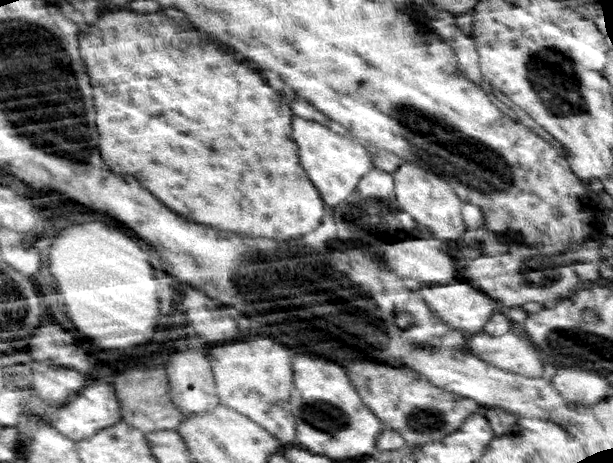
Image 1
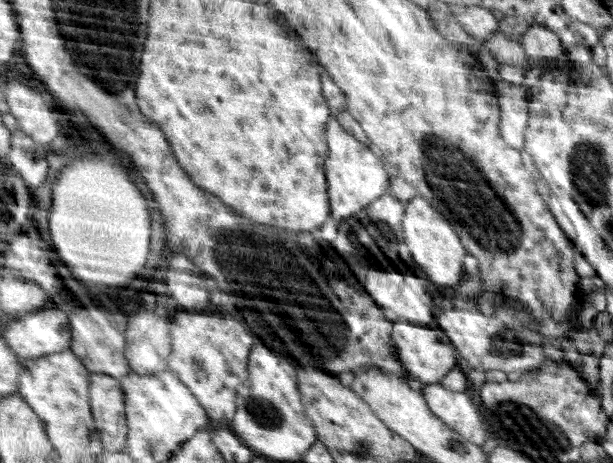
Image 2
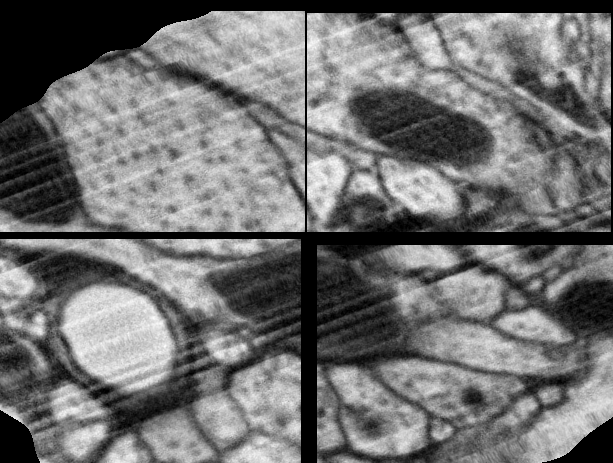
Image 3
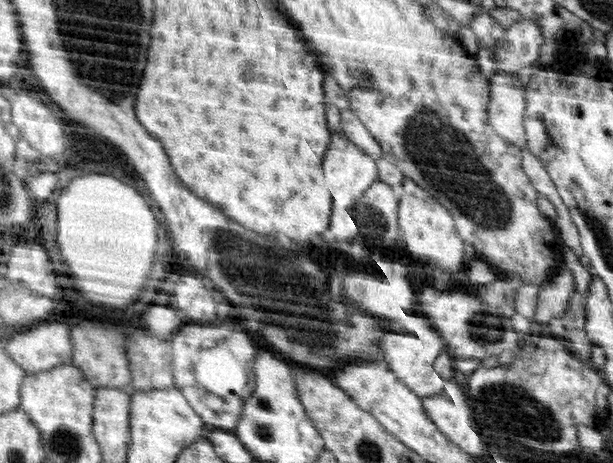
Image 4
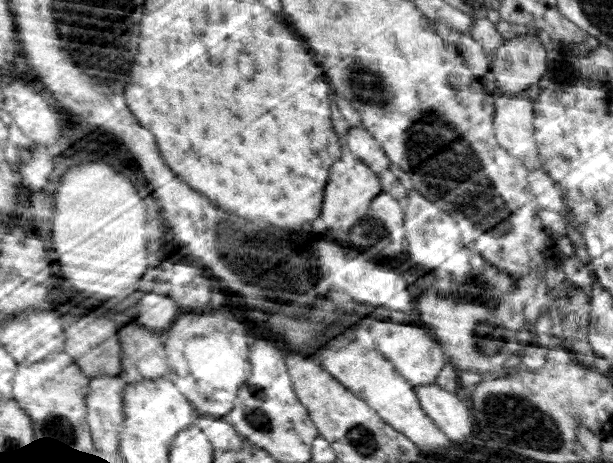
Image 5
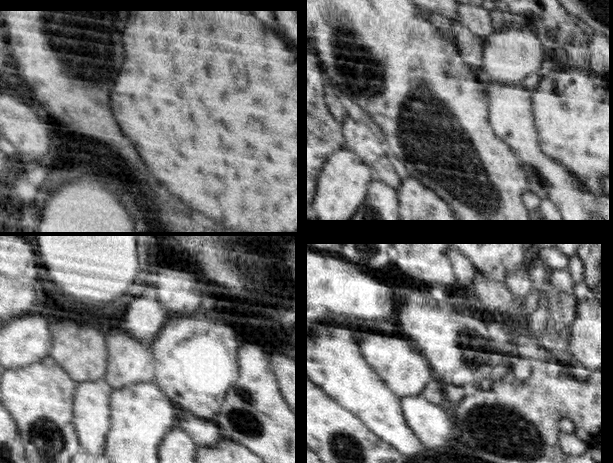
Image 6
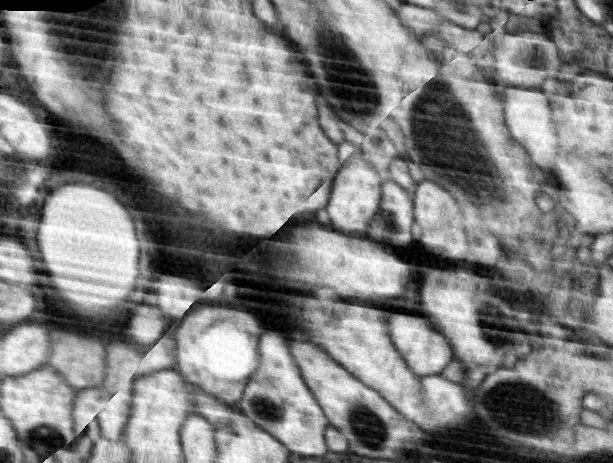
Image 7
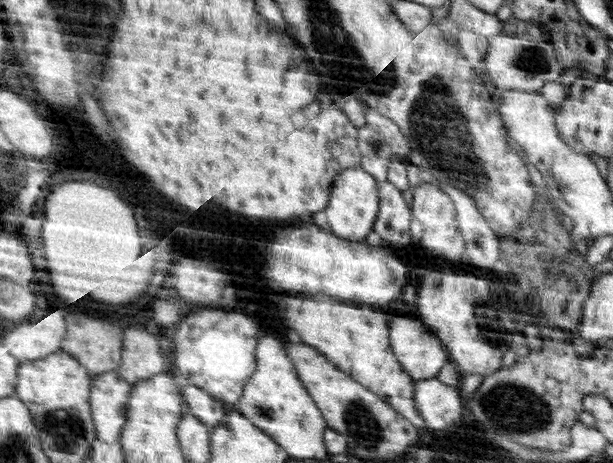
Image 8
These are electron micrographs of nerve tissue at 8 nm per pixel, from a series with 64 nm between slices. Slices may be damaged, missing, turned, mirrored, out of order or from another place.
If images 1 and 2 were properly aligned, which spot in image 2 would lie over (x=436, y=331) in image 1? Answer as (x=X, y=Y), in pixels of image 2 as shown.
(x=397, y=367)

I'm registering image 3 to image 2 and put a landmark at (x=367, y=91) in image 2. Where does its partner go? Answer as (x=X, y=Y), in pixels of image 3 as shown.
(x=286, y=90)

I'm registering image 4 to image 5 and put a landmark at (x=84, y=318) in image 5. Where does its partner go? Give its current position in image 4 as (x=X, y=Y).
(x=90, y=330)

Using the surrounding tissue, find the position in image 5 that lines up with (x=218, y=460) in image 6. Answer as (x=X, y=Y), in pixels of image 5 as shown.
(x=230, y=456)

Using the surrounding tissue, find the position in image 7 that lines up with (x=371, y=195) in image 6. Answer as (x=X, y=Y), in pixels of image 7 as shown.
(x=386, y=197)

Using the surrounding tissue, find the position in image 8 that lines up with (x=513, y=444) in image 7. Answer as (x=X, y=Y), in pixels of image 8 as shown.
(x=512, y=447)

